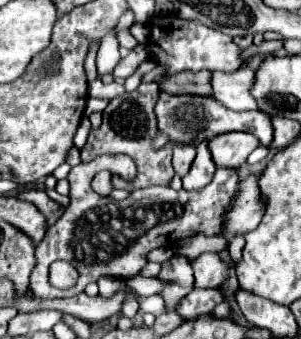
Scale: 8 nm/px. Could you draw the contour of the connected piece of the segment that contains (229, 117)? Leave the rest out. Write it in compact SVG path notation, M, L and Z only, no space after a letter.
M159 92L155 114L159 122L159 132L167 134L171 142L181 140L187 144L197 144L201 140L211 140L217 134L235 130L257 136L263 146L269 146L273 142L273 124L265 112L235 112L209 96L173 96L167 92Z

